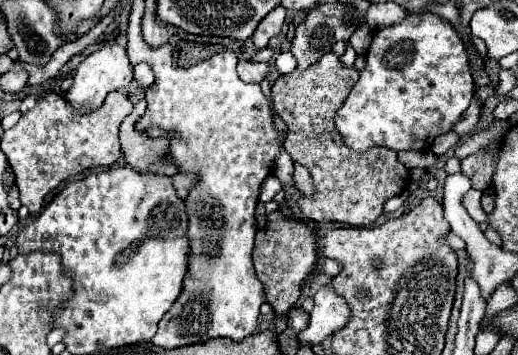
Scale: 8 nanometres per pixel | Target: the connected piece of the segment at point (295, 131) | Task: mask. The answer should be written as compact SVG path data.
M328 53L304 71L280 75L272 85L274 111L288 125L288 139L284 147L292 161L302 163L310 171L314 183L314 195L298 197L298 207L304 219L372 225L384 213L384 203L402 193L408 183L410 173L398 161L396 151L376 147L364 155L356 155L350 147L344 147L344 141L334 127L334 115L346 101L356 81L358 71L354 67L344 67L338 55Z

